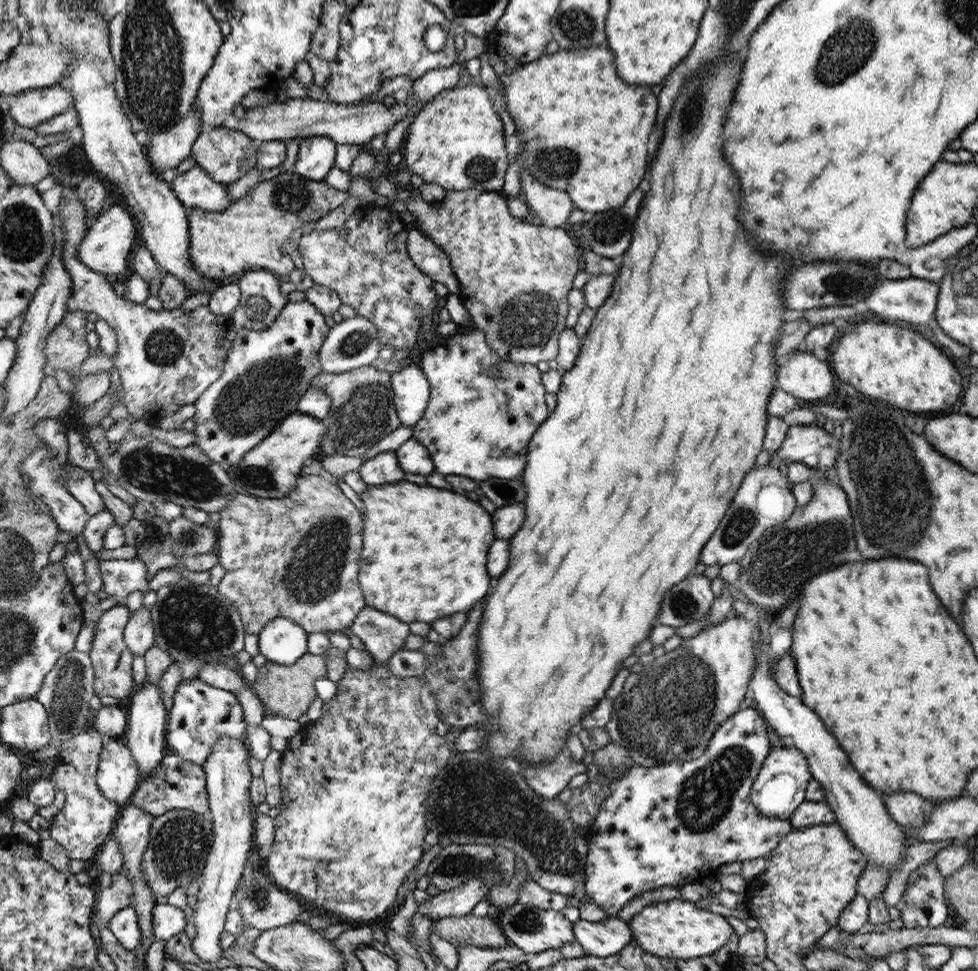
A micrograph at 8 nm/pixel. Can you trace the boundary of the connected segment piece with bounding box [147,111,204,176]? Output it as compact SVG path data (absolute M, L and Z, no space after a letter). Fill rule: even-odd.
M190 111L178 124L153 133L147 155L155 172L161 176L168 169L176 169L180 162L191 156L192 145L203 131L199 114Z

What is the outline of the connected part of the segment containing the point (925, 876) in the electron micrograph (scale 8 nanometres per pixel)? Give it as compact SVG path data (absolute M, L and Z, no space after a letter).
M931 858L922 868L922 875L903 892L906 907L901 911L903 928L936 928L948 918L944 892L944 876Z

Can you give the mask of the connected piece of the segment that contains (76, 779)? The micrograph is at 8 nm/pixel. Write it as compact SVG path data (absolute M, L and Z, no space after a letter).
M85 731L62 741L58 756L57 767L50 775L51 782L56 791L62 790L66 798L63 807L49 822L50 836L62 845L67 857L72 860L87 861L92 858L98 848L106 842L106 838L113 834L114 822L120 818L123 807L110 801L105 794L100 793L96 787L96 773L99 756L105 741L102 733Z

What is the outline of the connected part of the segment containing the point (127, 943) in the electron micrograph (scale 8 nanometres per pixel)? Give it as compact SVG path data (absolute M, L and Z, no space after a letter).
M131 906L119 910L108 922L109 930L126 950L134 951L140 944L142 933L137 912Z

